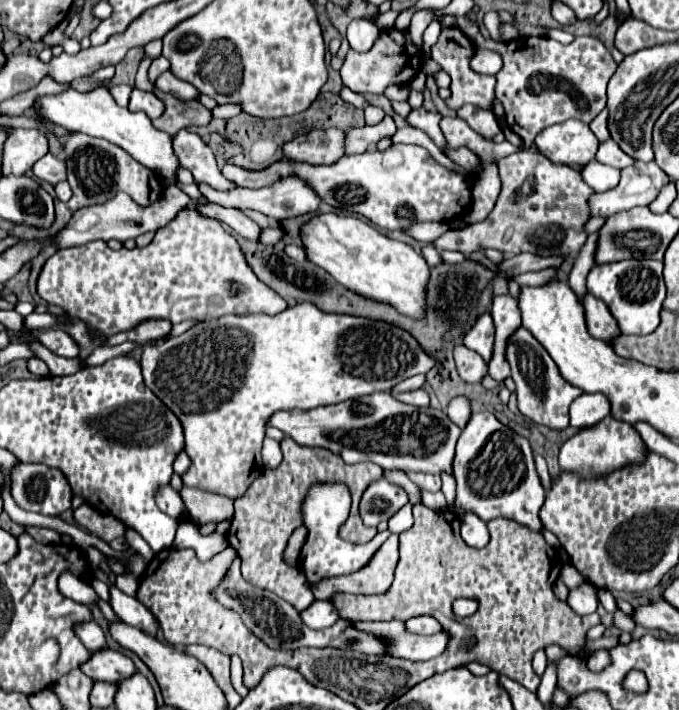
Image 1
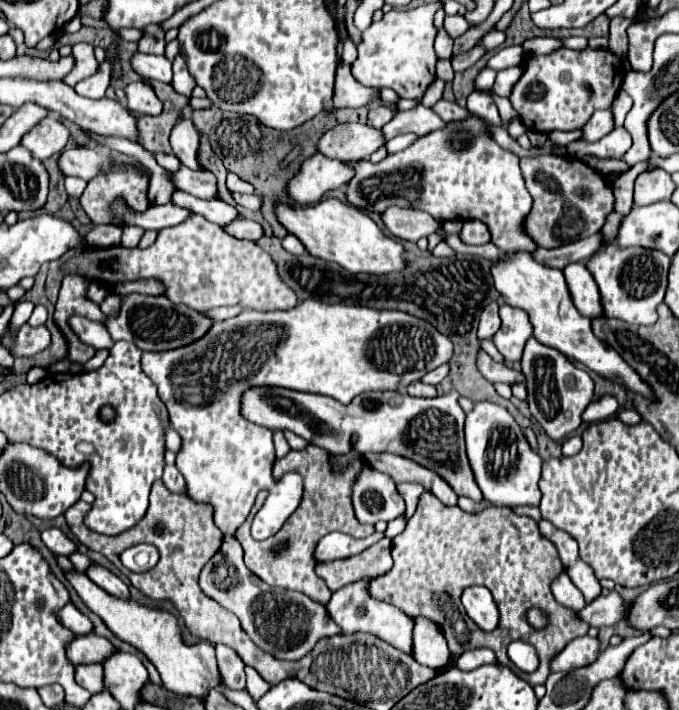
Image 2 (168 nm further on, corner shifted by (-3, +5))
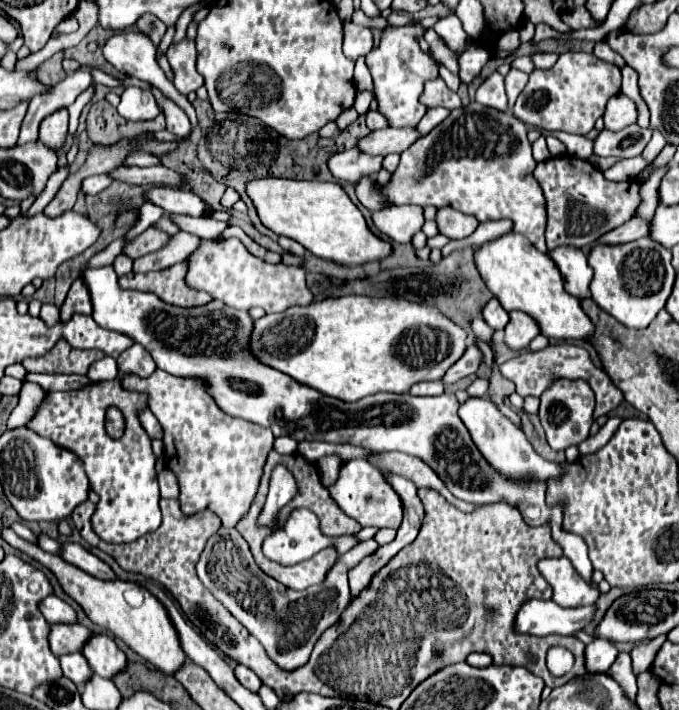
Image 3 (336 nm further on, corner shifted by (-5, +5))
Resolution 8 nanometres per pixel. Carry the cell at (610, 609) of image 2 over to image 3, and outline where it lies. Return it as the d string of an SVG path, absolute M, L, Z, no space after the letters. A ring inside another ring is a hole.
M530 599L516 615L516 631L524 635L576 635L596 613L596 605L588 607L560 607L554 601Z

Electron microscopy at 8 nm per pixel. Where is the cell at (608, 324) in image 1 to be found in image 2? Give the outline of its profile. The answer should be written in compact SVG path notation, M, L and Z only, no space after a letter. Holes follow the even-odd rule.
M570 263L570 265L566 265L566 269L562 273L566 277L568 291L572 295L576 309L588 319L602 315L598 285L594 283L594 277L586 269L586 265L584 263Z

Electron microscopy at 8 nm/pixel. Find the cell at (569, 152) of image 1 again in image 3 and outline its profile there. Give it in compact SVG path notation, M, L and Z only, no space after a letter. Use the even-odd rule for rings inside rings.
M622 93L614 95L604 111L604 127L608 131L620 131L636 121L636 105Z

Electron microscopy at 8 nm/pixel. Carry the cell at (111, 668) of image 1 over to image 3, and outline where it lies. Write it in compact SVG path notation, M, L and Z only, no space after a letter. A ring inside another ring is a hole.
M80 623L74 625L52 625L50 629L50 649L56 655L78 653L88 639L92 639L92 631L82 627Z

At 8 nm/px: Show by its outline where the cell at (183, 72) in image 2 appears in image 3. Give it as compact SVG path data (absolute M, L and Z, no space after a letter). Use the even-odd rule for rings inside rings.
M182 39L180 43L172 45L166 51L166 57L174 69L174 87L182 93L188 95L190 91L196 91L198 87L204 85L202 75L196 71L196 47L194 41Z

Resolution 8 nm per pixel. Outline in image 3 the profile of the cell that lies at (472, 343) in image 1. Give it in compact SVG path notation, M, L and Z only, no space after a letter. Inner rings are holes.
M492 297L492 299L488 301L488 305L484 307L482 315L484 315L484 321L486 321L494 331L502 331L502 329L506 327L506 323L508 323L508 313L502 309L502 305L500 305L500 301L498 301L496 297Z

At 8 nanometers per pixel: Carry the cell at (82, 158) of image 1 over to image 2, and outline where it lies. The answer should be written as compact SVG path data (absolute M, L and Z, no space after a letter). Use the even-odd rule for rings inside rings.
M122 165L114 167L114 173L100 175L92 179L80 197L80 205L96 225L108 225L112 221L110 203L114 199L124 199L132 211L146 211L150 207L148 197L148 177L136 169L126 169Z

